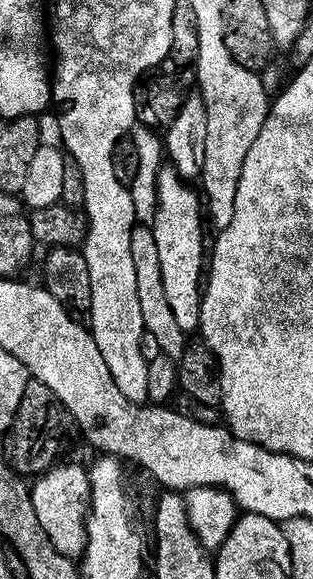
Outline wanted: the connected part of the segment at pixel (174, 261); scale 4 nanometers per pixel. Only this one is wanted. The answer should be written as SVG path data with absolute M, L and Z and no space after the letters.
M163 166L158 177L158 212L152 220L152 230L160 249L164 289L180 329L187 333L197 332L202 326L204 268L208 263L208 243L206 247L206 235L202 232L204 203L199 192L190 187L193 186L181 178L173 166Z

